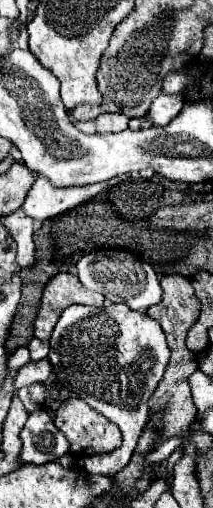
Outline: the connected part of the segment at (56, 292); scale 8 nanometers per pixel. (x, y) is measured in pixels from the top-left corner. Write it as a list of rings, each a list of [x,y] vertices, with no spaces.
[[[58,273],[58,275],[54,275],[46,283],[46,289],[42,293],[42,305],[40,305],[38,317],[34,321],[34,335],[40,341],[48,341],[50,335],[52,335],[52,329],[54,329],[56,321],[62,315],[62,311],[68,305],[72,305],[72,303],[102,307],[104,295],[88,291],[78,281],[76,275],[70,275],[70,273]]]

